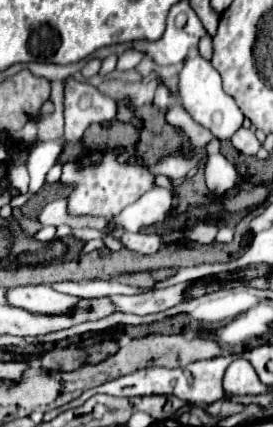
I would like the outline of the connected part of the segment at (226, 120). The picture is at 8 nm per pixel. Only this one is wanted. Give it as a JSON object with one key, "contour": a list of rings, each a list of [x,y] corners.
{"contour":[[[201,55],[195,57],[187,57],[183,63],[183,69],[179,73],[179,85],[177,85],[177,93],[181,97],[181,105],[183,109],[191,115],[191,119],[195,123],[199,123],[201,127],[209,129],[213,137],[217,137],[219,141],[223,139],[231,139],[231,135],[241,127],[243,123],[243,113],[239,111],[235,99],[231,99],[231,95],[227,95],[221,87],[221,77],[217,73],[217,69],[211,65],[211,61],[203,59]]]}

